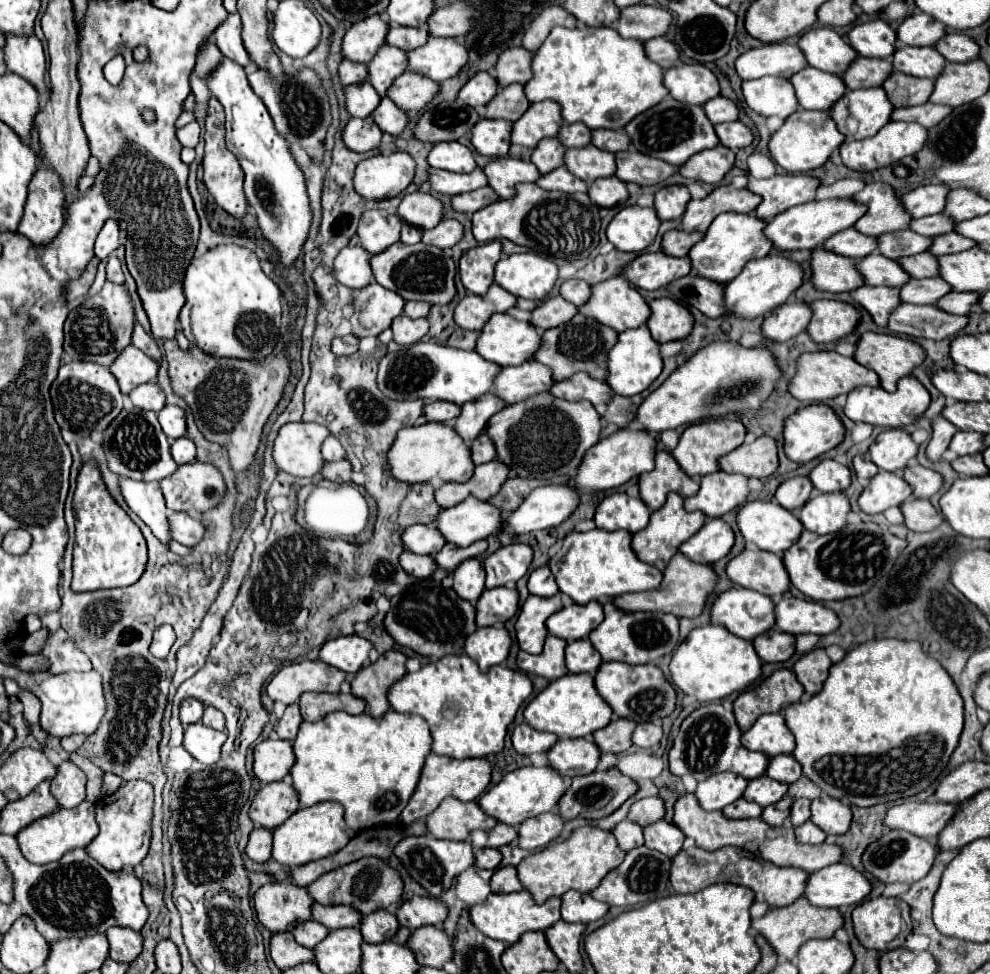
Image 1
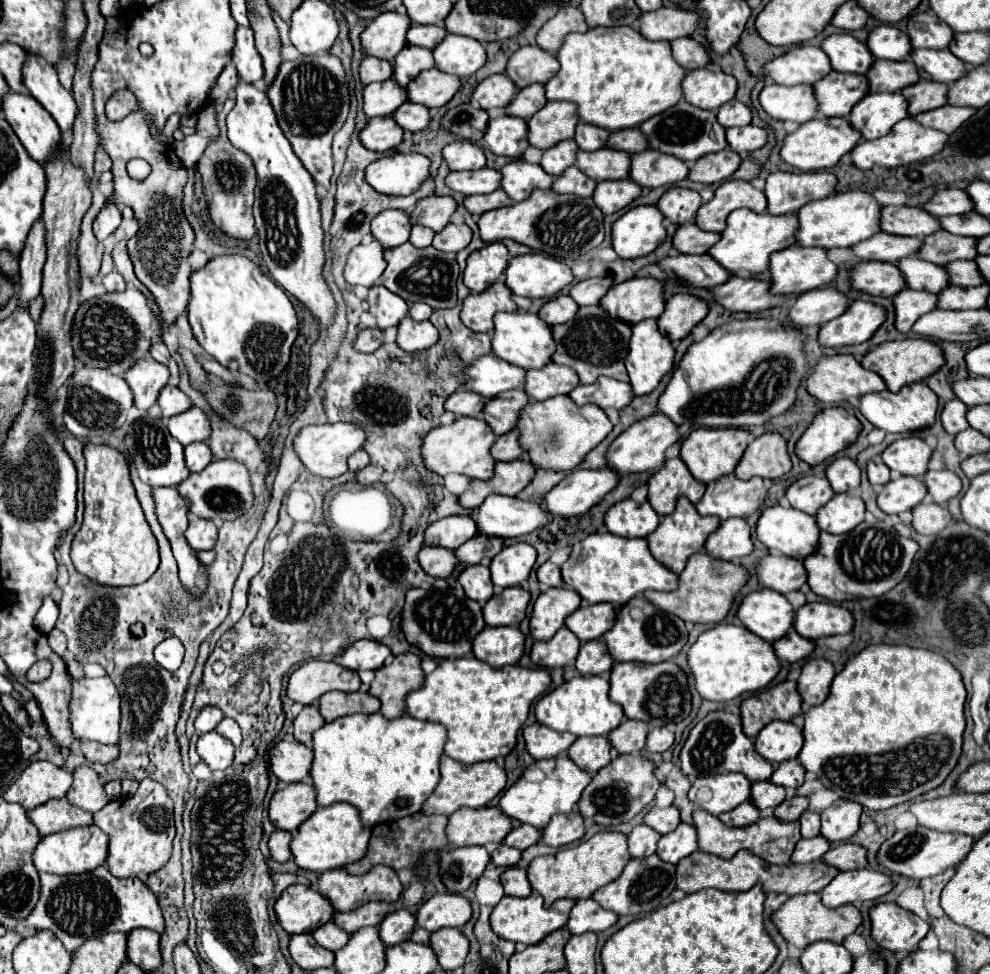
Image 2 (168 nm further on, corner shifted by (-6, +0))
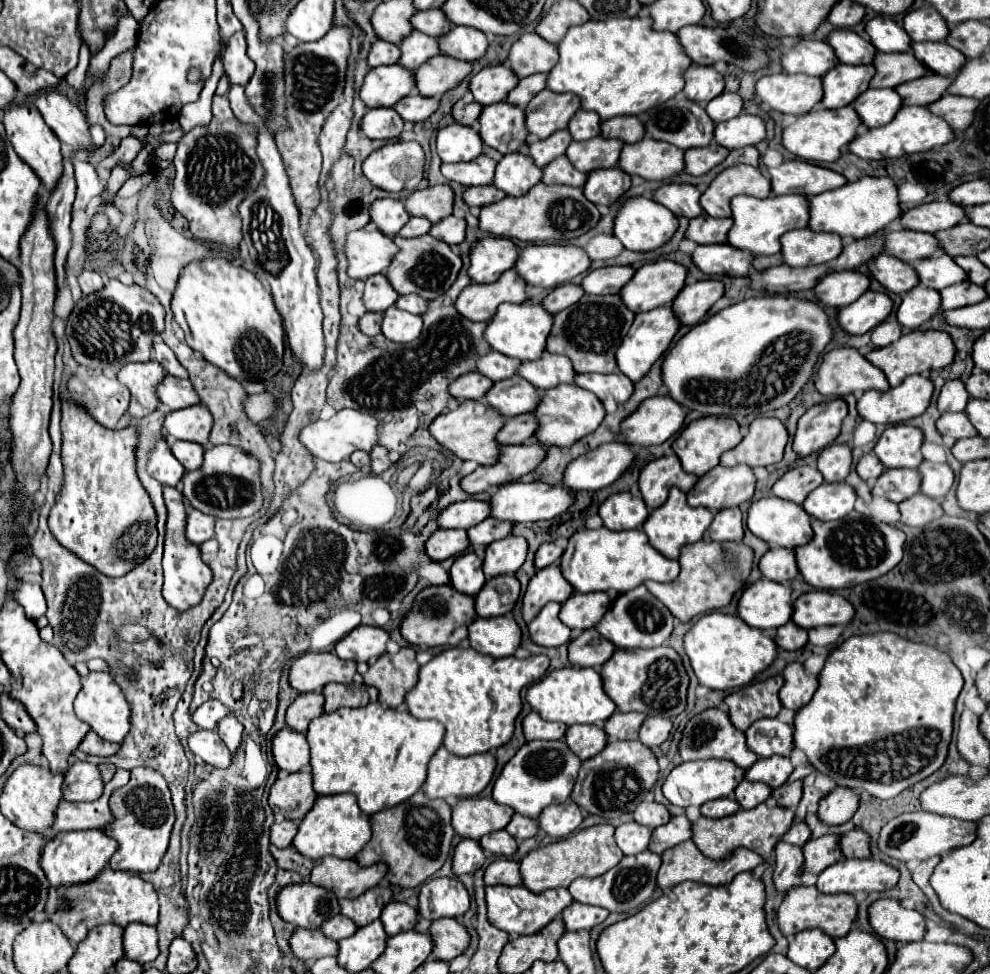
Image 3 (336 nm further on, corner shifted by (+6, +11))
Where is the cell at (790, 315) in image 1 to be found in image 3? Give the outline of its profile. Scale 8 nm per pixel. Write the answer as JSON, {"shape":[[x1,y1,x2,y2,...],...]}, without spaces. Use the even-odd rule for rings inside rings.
{"shape":[[834,271,818,281,814,293,824,307,846,307,854,303,868,285,870,279,858,271]]}

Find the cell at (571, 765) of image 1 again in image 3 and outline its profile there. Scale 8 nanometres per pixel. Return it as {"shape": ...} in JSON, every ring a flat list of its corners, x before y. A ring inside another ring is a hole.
{"shape":[[572,725,572,727,568,727,564,741,572,749,572,753,576,753,582,761,586,761,586,759,598,755,606,747,608,737,606,737,604,729,600,729,596,725]]}

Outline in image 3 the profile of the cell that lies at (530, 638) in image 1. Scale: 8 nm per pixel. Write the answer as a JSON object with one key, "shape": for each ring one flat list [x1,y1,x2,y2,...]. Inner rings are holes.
{"shape":[[558,565,536,571,536,575,530,579,524,599,522,599,524,621,530,623,532,619,536,619,540,609,550,601,564,603,572,595,572,591,574,591,574,587,562,577]]}

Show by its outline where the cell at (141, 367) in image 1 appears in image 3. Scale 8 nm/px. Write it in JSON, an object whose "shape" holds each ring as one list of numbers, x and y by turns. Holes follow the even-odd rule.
{"shape":[[154,359,148,363,128,363,120,369,118,381,124,383,132,393,128,409,132,417,144,417,158,407,156,385,162,381,164,375,166,371]]}

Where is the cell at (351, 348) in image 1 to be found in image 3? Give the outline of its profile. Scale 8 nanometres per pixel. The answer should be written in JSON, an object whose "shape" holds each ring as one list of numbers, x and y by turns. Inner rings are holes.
{"shape":[[366,313,360,321,358,321,358,329,370,337,380,333,380,325,382,325,382,313]]}

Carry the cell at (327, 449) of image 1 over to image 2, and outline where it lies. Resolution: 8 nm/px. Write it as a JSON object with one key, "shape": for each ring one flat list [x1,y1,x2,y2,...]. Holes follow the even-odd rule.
{"shape":[[360,450,360,452,356,452,356,454,350,456,348,464,350,464,352,472,358,472,358,468,366,468,370,464,370,456,364,450]]}

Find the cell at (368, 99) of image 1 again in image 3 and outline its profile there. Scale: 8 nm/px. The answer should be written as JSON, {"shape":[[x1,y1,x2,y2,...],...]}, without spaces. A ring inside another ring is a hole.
{"shape":[[402,65,372,67,360,87,360,99,368,109,394,107,402,97,414,91,414,73]]}

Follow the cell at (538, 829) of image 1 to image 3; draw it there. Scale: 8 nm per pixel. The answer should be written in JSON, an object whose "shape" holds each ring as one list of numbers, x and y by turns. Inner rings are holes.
{"shape":[[568,799,560,805,550,805,546,807,540,817,540,829,546,831,550,837,568,837,580,823,582,823,582,813,580,807]]}

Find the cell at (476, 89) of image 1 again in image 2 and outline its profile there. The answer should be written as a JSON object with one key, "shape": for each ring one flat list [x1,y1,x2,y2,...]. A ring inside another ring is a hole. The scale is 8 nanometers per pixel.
{"shape":[[494,74,480,82,472,94,472,100,482,108,506,108,516,96,516,84,506,74]]}

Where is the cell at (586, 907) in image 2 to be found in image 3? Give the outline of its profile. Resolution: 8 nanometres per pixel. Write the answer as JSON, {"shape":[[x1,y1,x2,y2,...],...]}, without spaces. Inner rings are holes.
{"shape":[[578,901,568,905,568,909,564,909,564,913,562,913,562,921,568,931,578,931,578,929,588,931,594,925,602,923,606,917,608,917,606,909,600,909,594,905,580,905]]}

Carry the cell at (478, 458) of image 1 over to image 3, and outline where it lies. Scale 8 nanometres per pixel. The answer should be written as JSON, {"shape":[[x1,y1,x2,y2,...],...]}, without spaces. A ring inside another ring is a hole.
{"shape":[[532,413,516,415,512,419,506,419,502,429,496,435,496,441,500,445,516,445,516,443,526,443,536,431,536,419]]}

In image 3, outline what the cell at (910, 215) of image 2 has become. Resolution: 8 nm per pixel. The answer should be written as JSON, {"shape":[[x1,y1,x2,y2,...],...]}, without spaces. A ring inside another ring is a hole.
{"shape":[[950,201,922,203,900,215,902,227,914,231,926,231,926,233,936,233,940,229,954,227,962,221,966,221,964,209,960,209,960,205,952,205]]}

